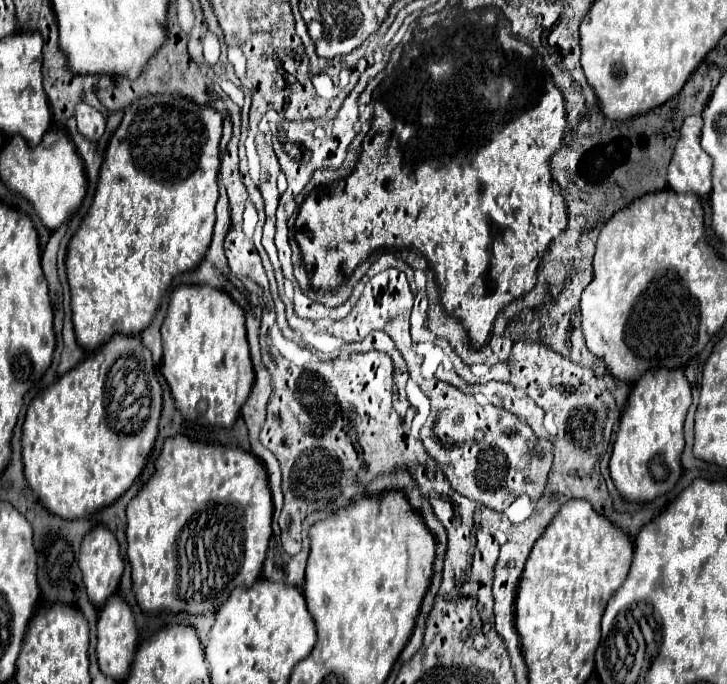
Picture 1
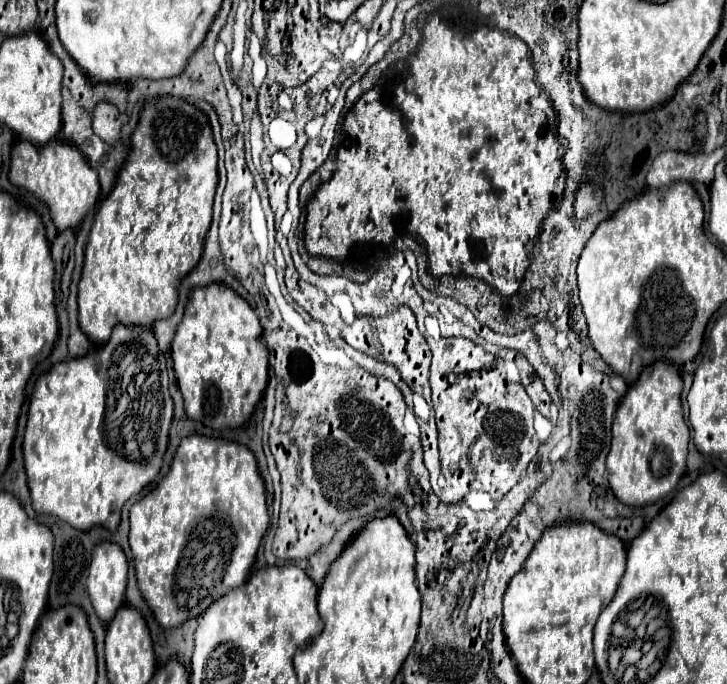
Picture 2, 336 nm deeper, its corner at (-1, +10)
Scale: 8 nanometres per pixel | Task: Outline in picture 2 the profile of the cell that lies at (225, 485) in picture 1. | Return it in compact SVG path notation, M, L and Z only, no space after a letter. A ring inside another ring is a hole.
M198 433L182 439L168 475L152 493L130 509L130 549L134 555L138 589L154 611L156 621L164 629L178 627L202 615L230 589L244 585L266 529L266 487L248 447L234 441L216 441Z

